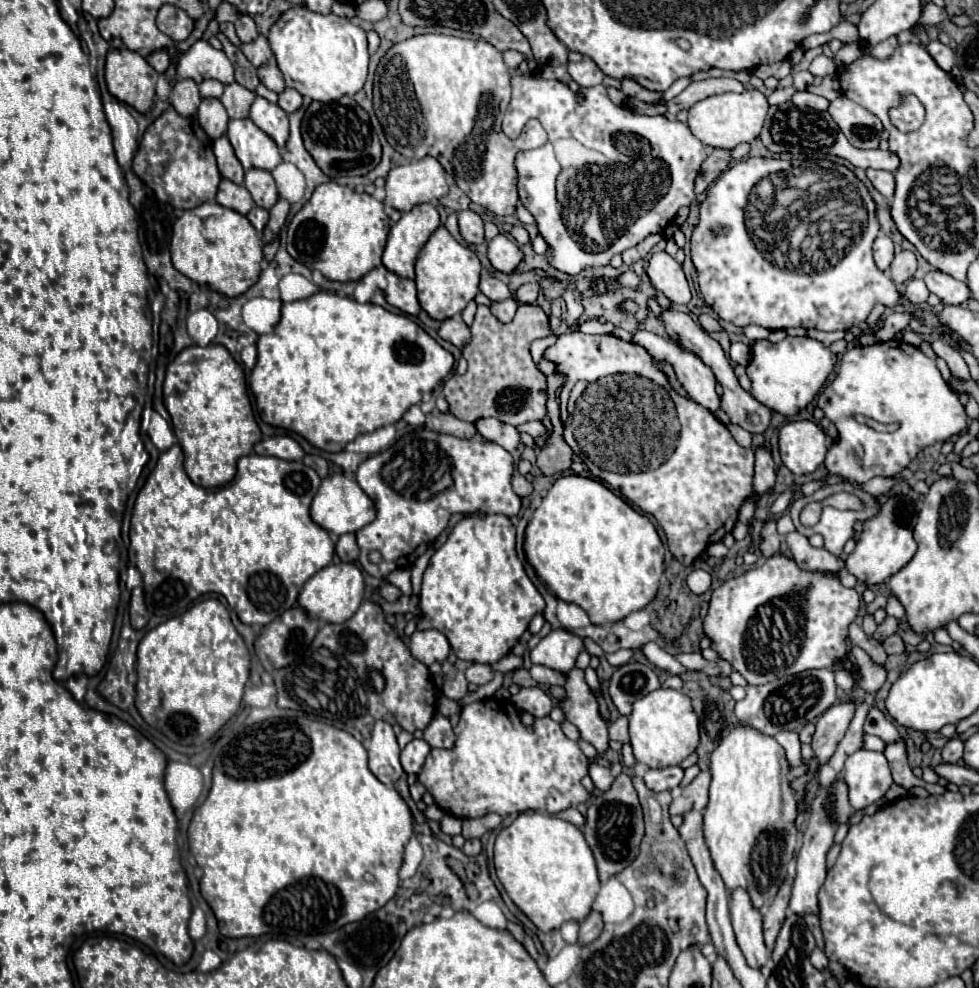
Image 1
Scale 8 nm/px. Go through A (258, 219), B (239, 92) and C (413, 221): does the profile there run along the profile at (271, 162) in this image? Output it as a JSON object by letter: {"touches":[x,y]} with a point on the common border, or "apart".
{"A":"apart","B":{"touches":[239,118]},"C":"apart"}

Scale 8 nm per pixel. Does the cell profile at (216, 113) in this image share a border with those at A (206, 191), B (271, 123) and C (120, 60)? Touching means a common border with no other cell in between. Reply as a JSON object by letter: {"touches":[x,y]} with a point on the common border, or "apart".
{"A":{"touches":[203,129]},"B":"apart","C":"apart"}

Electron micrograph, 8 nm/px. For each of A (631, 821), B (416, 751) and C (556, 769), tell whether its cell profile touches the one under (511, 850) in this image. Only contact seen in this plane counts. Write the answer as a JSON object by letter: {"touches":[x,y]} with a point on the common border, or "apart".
{"A":{"touches":[592,855]},"B":"apart","C":{"touches":[537,812]}}

